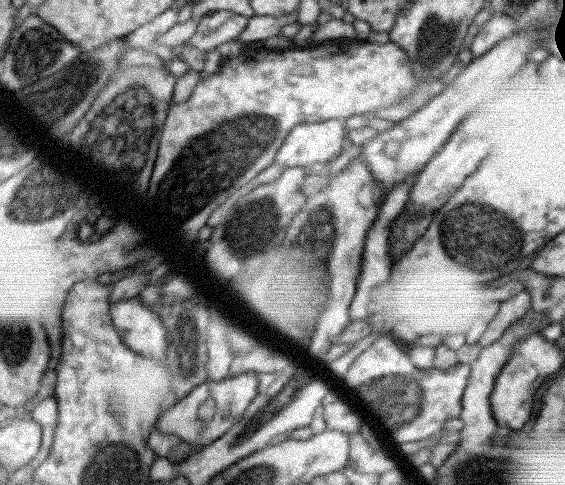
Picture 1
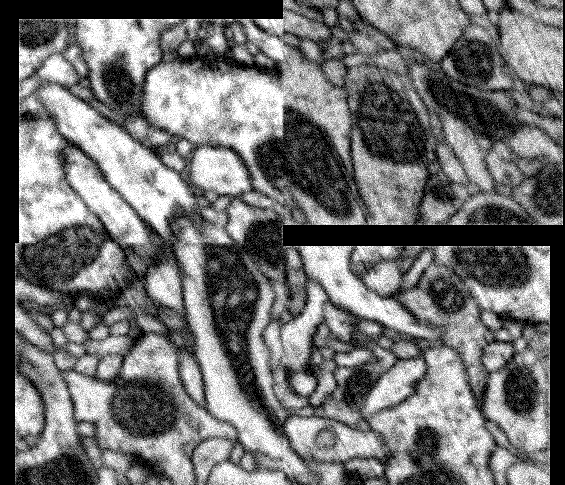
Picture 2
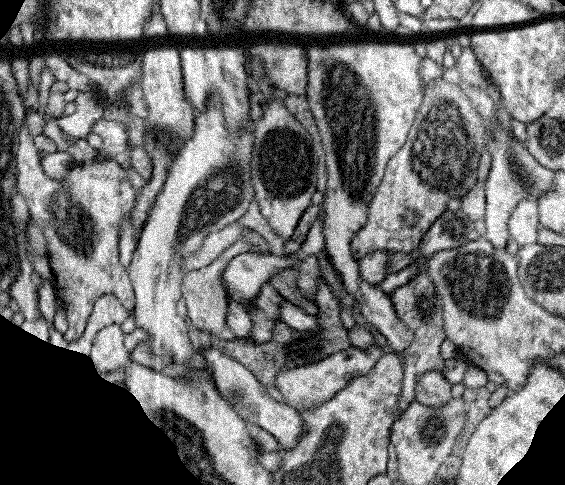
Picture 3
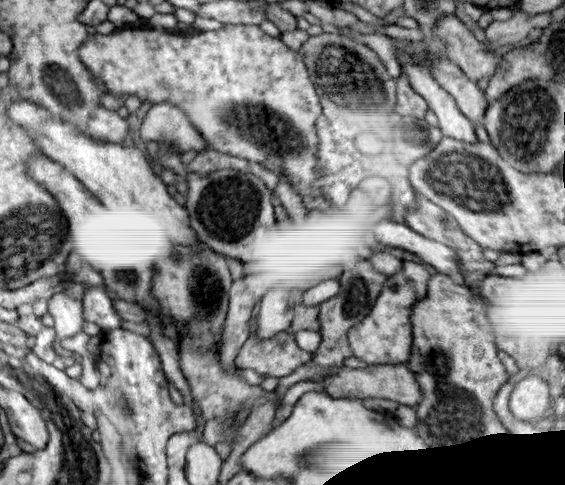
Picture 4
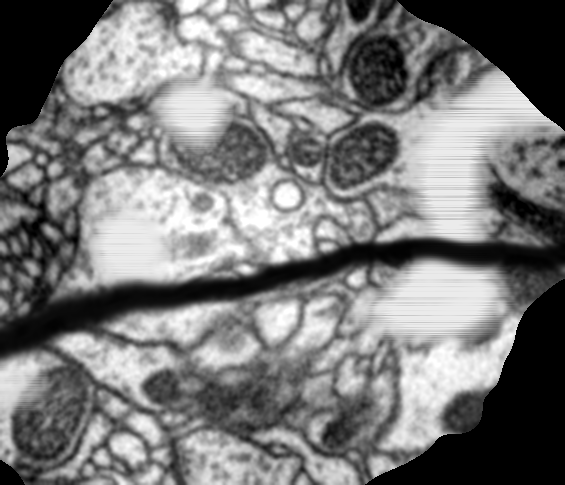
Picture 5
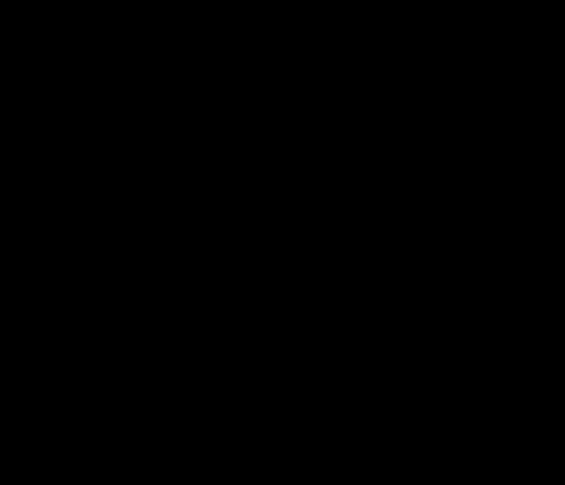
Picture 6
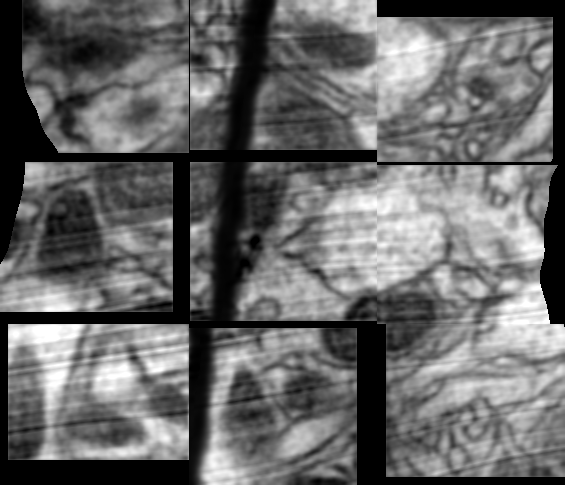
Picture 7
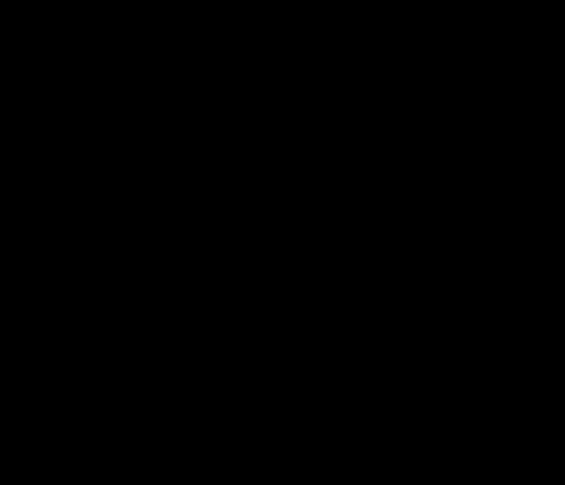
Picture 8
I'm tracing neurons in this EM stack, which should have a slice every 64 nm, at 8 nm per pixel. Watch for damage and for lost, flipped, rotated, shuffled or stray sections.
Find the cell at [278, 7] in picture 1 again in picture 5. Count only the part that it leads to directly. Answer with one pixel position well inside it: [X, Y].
[24, 180]

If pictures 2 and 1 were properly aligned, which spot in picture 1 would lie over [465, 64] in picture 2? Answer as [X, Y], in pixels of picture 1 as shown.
[44, 54]

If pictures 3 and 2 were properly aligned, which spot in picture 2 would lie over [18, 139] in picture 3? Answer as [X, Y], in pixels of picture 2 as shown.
[60, 376]

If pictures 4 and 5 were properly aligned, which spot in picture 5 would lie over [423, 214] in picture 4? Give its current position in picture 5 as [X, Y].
[371, 208]

